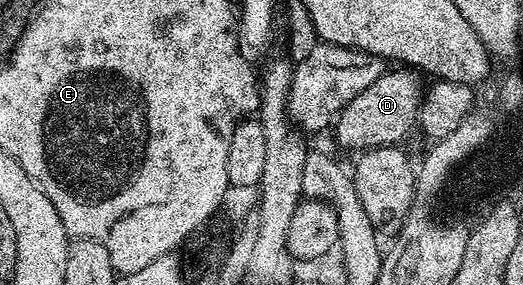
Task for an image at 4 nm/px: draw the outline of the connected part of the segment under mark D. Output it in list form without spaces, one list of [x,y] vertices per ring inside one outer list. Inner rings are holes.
[[[405,66],[394,68],[397,68],[394,72],[382,71],[381,76],[375,78],[375,82],[371,82],[363,94],[355,94],[352,102],[336,117],[337,140],[343,147],[368,150],[393,146],[412,124],[418,123],[423,99],[422,77]]]

